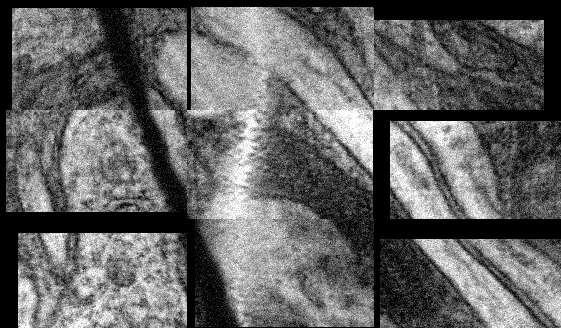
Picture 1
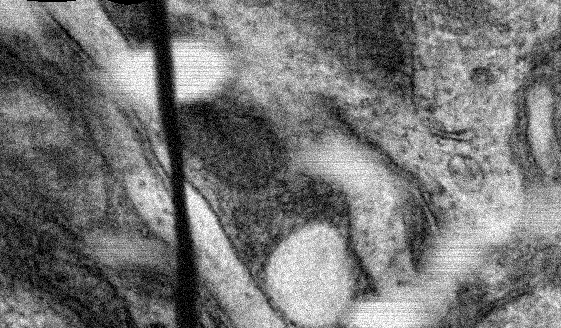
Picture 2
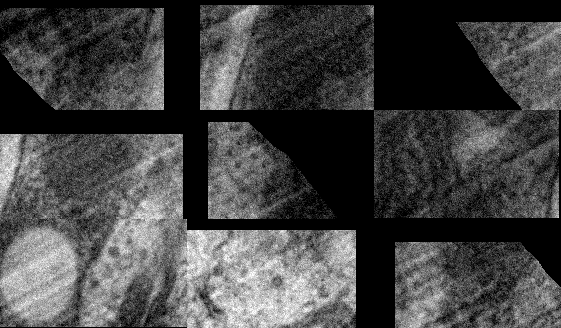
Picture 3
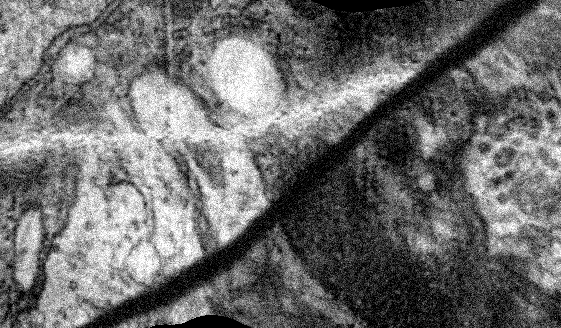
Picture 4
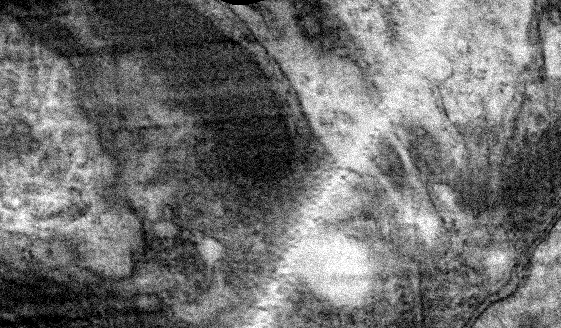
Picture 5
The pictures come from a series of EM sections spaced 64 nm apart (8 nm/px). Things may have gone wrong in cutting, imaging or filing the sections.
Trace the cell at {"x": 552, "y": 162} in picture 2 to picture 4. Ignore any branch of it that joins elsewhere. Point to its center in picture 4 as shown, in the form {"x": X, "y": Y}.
{"x": 28, "y": 230}

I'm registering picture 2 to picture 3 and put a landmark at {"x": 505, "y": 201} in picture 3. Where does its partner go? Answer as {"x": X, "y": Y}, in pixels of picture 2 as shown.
{"x": 161, "y": 232}

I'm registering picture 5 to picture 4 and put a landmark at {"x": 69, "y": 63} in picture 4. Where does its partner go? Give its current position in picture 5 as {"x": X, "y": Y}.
{"x": 506, "y": 262}

